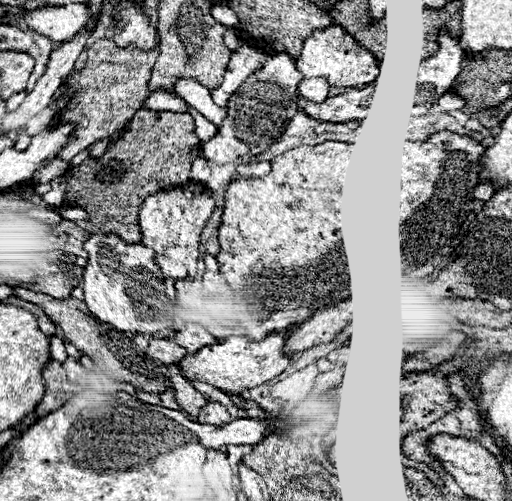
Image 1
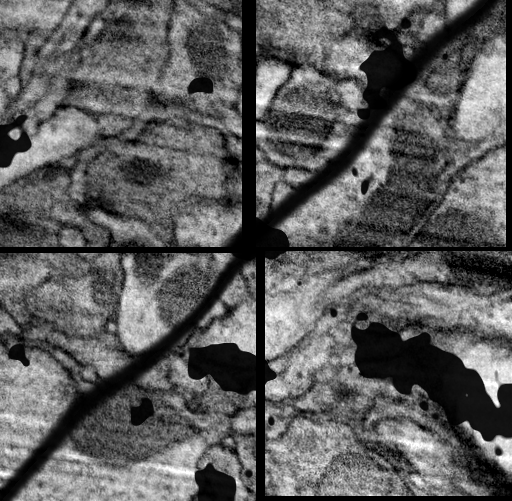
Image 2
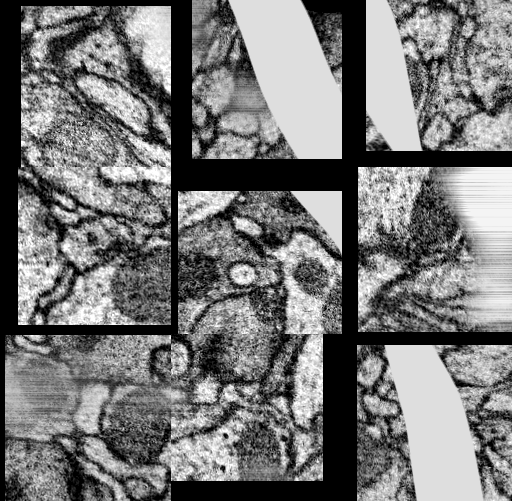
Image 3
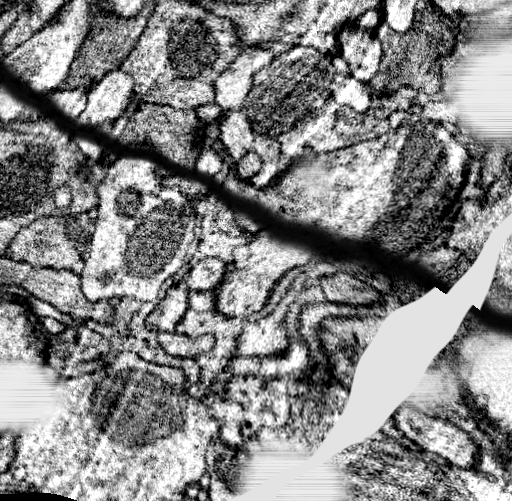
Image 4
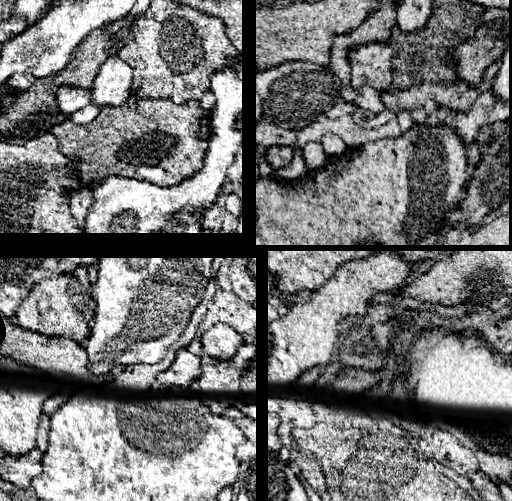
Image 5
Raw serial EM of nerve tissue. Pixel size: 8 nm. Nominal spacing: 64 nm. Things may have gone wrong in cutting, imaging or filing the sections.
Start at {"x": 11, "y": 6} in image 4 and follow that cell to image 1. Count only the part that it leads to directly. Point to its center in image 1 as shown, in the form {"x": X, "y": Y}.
{"x": 11, "y": 71}

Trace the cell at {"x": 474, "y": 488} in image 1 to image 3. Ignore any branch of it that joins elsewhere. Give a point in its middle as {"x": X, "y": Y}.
{"x": 121, "y": 104}

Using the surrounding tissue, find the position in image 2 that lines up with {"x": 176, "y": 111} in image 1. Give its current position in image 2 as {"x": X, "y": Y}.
{"x": 199, "y": 123}

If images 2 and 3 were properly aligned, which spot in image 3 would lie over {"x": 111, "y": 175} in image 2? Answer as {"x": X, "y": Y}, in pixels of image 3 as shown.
{"x": 267, "y": 213}

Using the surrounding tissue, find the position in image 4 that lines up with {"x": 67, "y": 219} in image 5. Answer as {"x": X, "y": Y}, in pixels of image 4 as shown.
{"x": 83, "y": 190}

